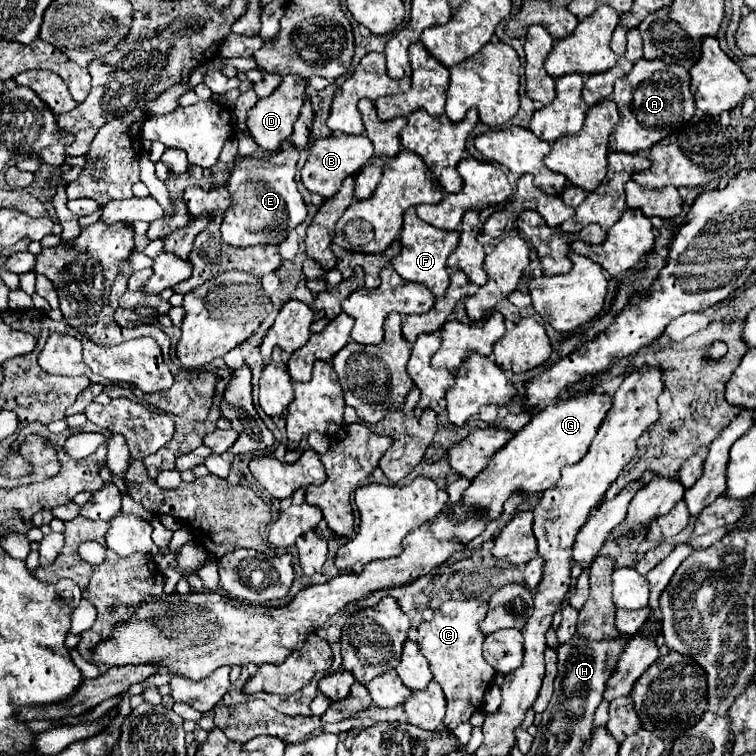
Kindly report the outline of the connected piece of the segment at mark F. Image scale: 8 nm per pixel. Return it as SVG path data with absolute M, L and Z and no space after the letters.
M409 208L403 216L401 244L403 244L401 254L397 258L393 258L393 262L391 262L395 272L409 282L425 284L435 296L443 296L443 292L449 286L447 258L459 244L459 232L443 232L439 228L433 228L431 224L419 220L419 216L415 214L415 208Z

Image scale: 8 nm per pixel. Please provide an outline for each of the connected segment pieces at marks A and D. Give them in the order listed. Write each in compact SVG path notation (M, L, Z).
M641 58L627 76L619 78L613 90L613 100L621 116L621 122L613 132L615 150L629 154L647 152L681 124L689 122L695 112L695 98L689 90L689 82L691 78L685 68L645 58Z
M283 76L283 82L279 84L279 88L263 98L257 100L257 104L249 110L249 118L247 118L247 128L251 132L251 138L267 152L275 152L281 148L281 144L291 136L293 132L293 124L299 116L299 110L303 106L303 96L305 96L305 80L301 76Z

